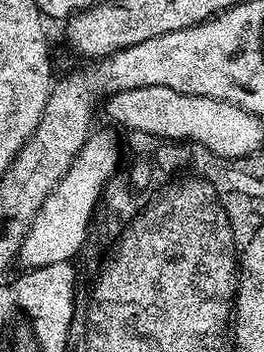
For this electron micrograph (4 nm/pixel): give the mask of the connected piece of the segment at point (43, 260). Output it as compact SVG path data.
M94 130L90 134L83 149L79 149L71 169L67 169L63 181L55 185L47 201L43 201L39 213L35 213L27 237L23 237L19 256L22 268L46 267L76 260L76 255L85 243L85 234L90 234L95 212L102 202L106 187L114 178L112 175L116 173L120 159L121 151L117 148L117 139L111 132Z

